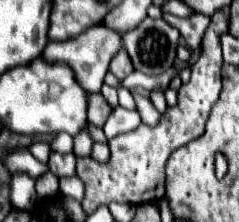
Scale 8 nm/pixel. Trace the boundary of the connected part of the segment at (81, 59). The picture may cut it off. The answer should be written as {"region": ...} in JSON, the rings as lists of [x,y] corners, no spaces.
{"region":[[[97,24],[93,28],[87,28],[81,36],[73,38],[73,40],[65,40],[65,42],[49,42],[41,54],[41,58],[45,58],[45,62],[63,62],[67,64],[73,72],[75,72],[75,80],[79,82],[79,86],[87,92],[99,92],[101,86],[103,86],[103,78],[105,78],[105,72],[109,70],[109,62],[113,58],[113,54],[121,48],[121,38]]]}

